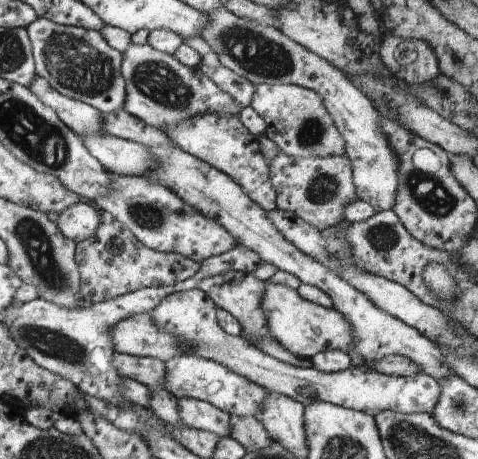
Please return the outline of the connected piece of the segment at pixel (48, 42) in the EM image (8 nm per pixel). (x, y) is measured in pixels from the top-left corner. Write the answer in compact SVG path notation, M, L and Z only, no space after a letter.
M41 17L27 27L34 46L36 71L45 77L52 85L69 98L83 101L98 108L104 115L127 108L127 84L121 67L124 56L122 51L113 48L101 31L89 30L83 27L74 27L57 24L48 17Z

